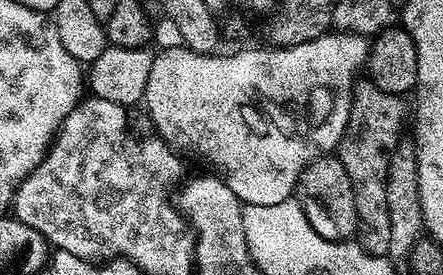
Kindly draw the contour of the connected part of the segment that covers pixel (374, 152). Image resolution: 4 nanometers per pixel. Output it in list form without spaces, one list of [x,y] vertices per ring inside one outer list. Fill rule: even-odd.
[[[369,82],[359,83],[354,89],[350,102],[350,117],[346,123],[346,129],[342,132],[342,141],[338,143],[336,155],[344,170],[348,170],[348,178],[352,182],[352,194],[356,202],[356,214],[358,215],[358,230],[356,233],[357,243],[361,244],[368,254],[384,256],[388,253],[388,198],[386,197],[386,175],[390,155],[394,152],[398,141],[403,139],[402,123],[408,120],[408,104],[401,96],[393,96],[380,86]]]

